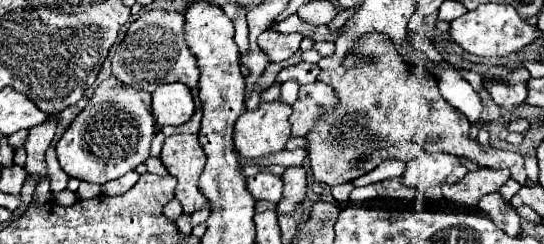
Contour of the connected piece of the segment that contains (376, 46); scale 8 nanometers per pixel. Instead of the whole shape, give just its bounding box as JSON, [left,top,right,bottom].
[307,35,527,187]

